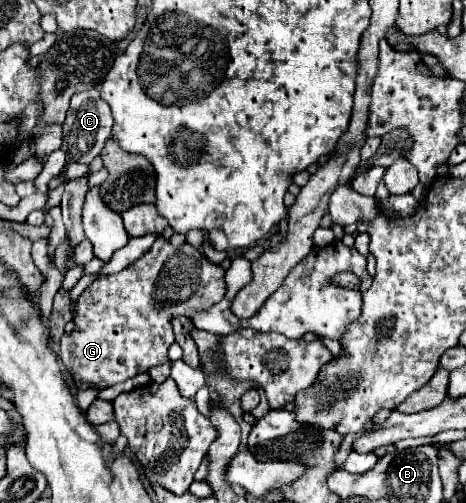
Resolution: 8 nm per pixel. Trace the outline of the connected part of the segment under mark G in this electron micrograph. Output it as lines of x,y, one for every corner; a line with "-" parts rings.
160,235
146,255
136,259
120,273
96,279
92,285
88,285
82,291
82,295
74,303
76,327
70,333
64,333
60,345
60,359
64,361
66,369
72,373
80,389
88,389
88,387
104,389
120,381
126,381
142,371
148,371
150,367
168,361
168,347
174,343
170,321
176,315
194,317
200,309
208,309
214,303
222,301
224,293
226,293
224,269
220,265
212,263
194,245
184,243
180,247
174,247
170,239
164,239

